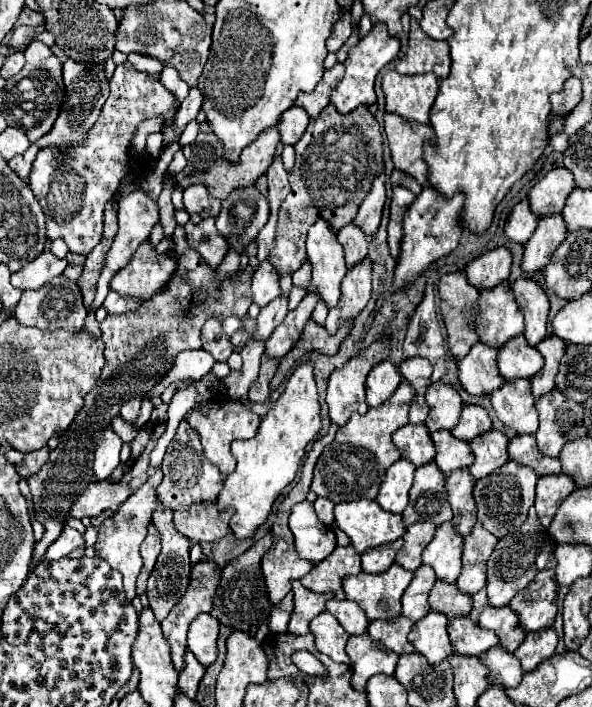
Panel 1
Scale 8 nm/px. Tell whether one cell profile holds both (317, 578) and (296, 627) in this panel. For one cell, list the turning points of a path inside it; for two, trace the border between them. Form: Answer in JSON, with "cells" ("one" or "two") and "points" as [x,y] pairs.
{"cells":"two","points":[[299,579],[299,582],[307,590],[318,593],[332,592],[334,597]]}

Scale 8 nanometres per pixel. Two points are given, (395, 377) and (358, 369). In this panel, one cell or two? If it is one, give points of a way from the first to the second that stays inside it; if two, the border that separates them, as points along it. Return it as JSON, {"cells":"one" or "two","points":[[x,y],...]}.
{"cells":"two","points":[[370,407],[366,399],[367,376],[379,362],[384,362],[388,359]]}

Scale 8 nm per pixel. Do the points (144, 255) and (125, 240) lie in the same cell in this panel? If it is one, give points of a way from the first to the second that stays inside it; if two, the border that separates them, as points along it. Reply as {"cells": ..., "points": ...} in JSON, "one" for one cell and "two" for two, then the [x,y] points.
{"cells":"two","points":[[110,289],[113,276],[129,263],[133,254],[135,254],[135,250],[143,242],[148,241]]}

